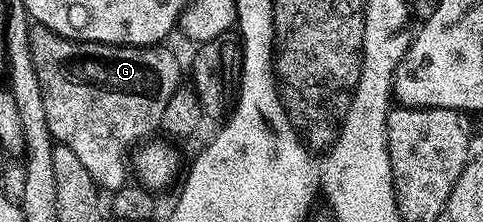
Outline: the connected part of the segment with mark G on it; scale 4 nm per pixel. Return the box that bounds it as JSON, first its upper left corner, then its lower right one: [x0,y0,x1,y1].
[30,23,184,191]

